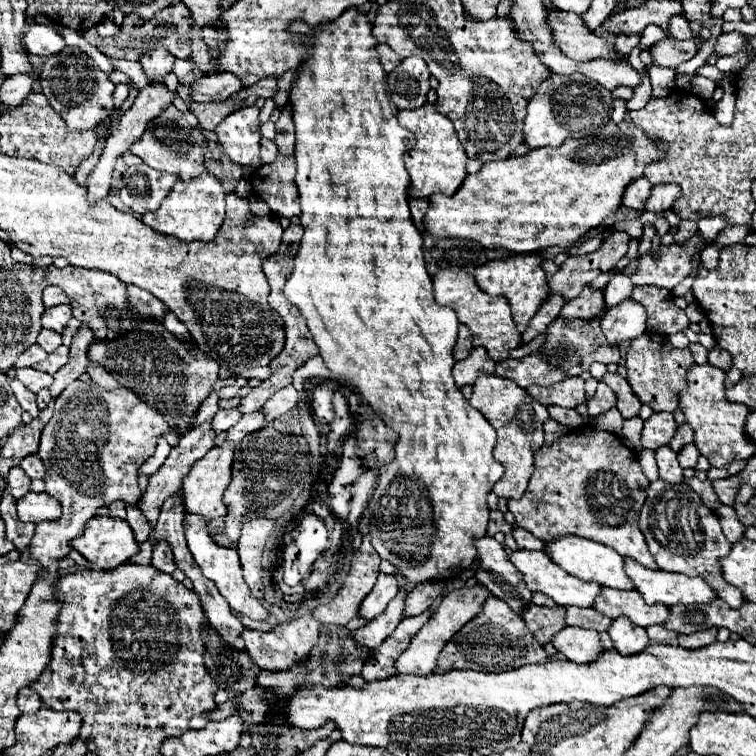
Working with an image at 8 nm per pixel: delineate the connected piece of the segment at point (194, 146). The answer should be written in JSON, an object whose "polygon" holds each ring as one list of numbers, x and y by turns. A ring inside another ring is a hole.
{"polygon":[[165,119,163,121,151,121,143,139,139,143,135,143,129,151,139,155,149,167,173,173,181,181,191,181,191,179,205,173,205,155,201,151,201,145,195,141,189,127,181,127,175,121,167,121,167,123,165,123]]}

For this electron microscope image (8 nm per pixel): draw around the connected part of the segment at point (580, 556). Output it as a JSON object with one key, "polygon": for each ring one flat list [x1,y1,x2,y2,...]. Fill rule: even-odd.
{"polygon":[[561,537,559,541,547,543,547,547,549,547,553,563,563,567,571,575,579,577,581,581,595,581,603,587,613,587,613,589,635,589,635,585,631,583,631,579,627,577,623,569,625,557,621,557,615,549,607,545,599,545,597,541,587,541,581,537]]}

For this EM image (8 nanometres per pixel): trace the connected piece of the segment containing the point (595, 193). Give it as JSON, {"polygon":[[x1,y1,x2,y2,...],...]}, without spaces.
{"polygon":[[609,121,597,135,587,139,567,139,559,149,541,147,517,159,491,161,483,165,477,175,467,175,455,195,435,195,429,199,425,229,437,237,473,239,485,247,505,247,511,253,535,253,553,245,571,247,587,231,601,227,605,217,621,207,627,185,643,177,643,171,651,161,661,161,665,155,667,153,653,143,649,133,643,133,635,123]]}

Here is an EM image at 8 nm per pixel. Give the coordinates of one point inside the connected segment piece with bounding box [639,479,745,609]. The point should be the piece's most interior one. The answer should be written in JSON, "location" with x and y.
{"location":[685,537]}

